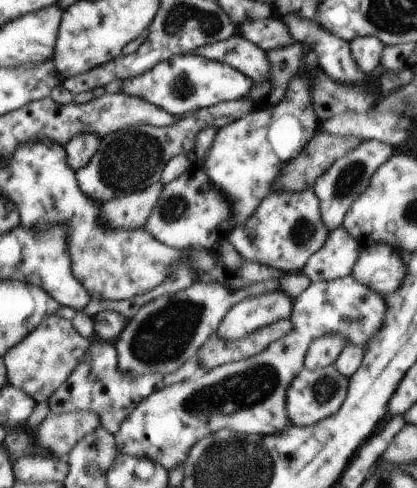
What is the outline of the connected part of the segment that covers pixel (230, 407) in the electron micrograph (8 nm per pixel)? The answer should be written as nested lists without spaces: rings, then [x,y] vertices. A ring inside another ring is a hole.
[[[351,275],[333,280],[310,282],[310,285],[292,300],[290,317],[294,329],[266,349],[250,358],[228,362],[190,379],[173,383],[147,395],[128,414],[114,434],[115,446],[120,454],[146,458],[160,464],[166,471],[182,466],[190,449],[199,439],[214,432],[224,435],[227,431],[239,434],[276,435],[287,430],[291,420],[287,418],[286,393],[295,375],[302,370],[310,343],[322,334],[338,334],[347,340],[346,344],[365,343],[379,330],[385,312],[383,297],[371,292],[369,287],[358,283]]]

